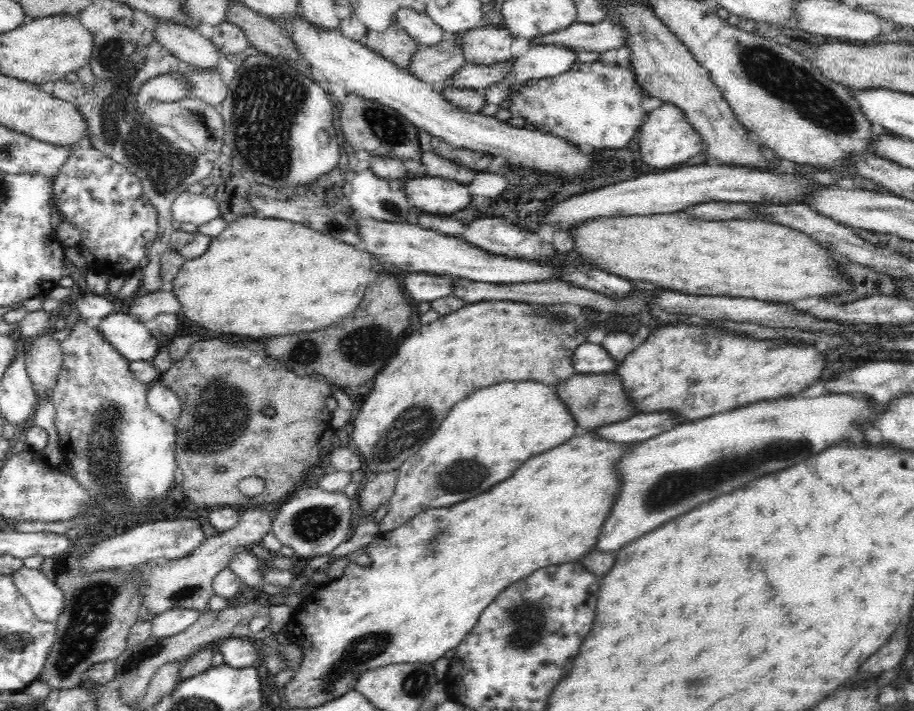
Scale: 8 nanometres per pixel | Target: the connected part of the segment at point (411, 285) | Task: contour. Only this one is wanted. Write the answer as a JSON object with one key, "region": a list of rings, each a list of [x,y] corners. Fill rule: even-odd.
{"region":[[[409,273],[404,280],[406,294],[420,302],[434,302],[453,294],[453,277],[428,273]]]}

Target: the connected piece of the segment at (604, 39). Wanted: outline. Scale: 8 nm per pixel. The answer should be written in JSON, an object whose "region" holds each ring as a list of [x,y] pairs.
{"region":[[[610,19],[588,25],[574,21],[568,28],[528,39],[532,45],[562,45],[574,52],[606,52],[624,46],[624,29]]]}

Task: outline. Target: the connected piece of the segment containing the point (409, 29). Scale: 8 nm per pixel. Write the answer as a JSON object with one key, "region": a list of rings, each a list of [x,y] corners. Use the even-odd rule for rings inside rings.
{"region":[[[400,7],[396,10],[395,22],[416,41],[416,46],[420,49],[432,46],[445,38],[440,25],[434,23],[425,11],[418,12],[412,8]]]}

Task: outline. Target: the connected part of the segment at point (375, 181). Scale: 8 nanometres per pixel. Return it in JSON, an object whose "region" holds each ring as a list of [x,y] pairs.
{"region":[[[370,169],[349,177],[343,192],[358,215],[382,222],[408,223],[412,205],[402,189],[391,190],[387,180],[374,175]]]}

